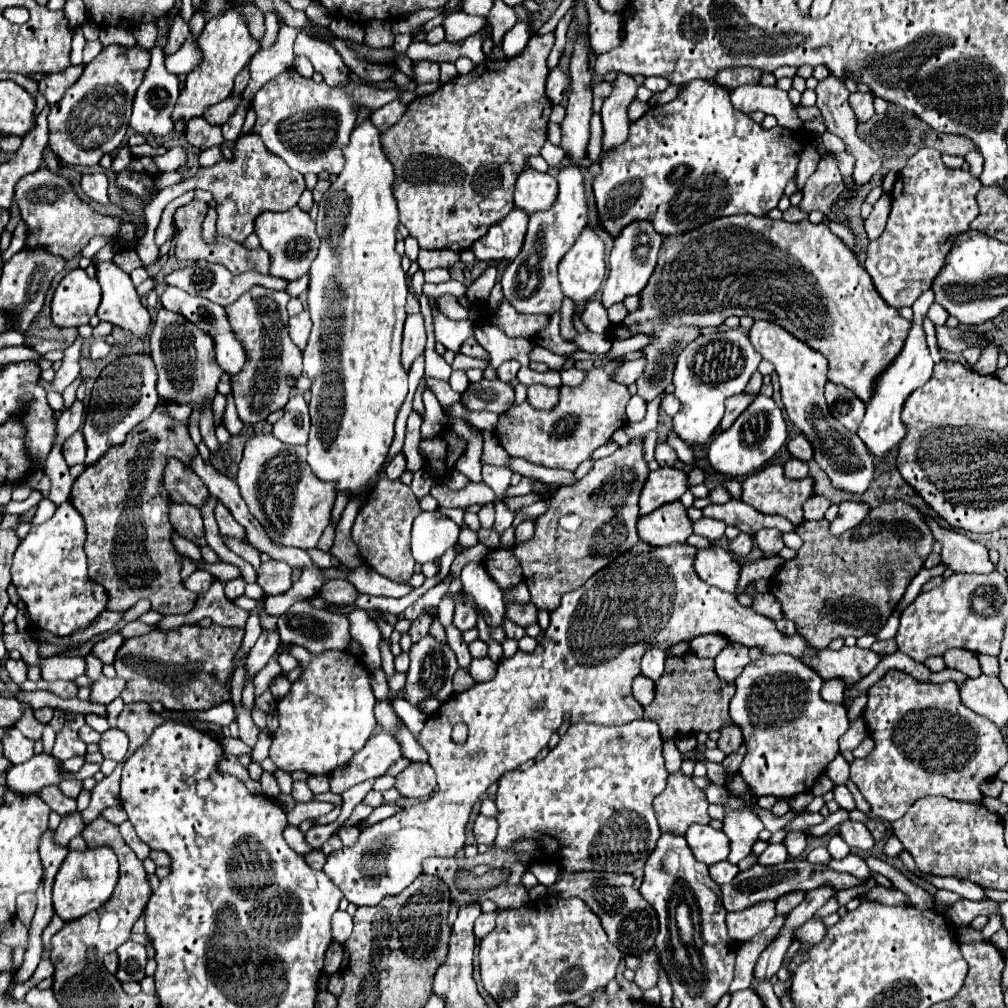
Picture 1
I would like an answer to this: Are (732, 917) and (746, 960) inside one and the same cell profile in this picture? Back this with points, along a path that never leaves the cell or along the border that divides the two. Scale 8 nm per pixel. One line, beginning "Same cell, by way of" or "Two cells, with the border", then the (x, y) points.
Two cells, with the border (737, 944), (750, 940), (753, 936), (763, 932), (765, 928), (770, 926), (771, 920), (773, 920), (776, 914)

